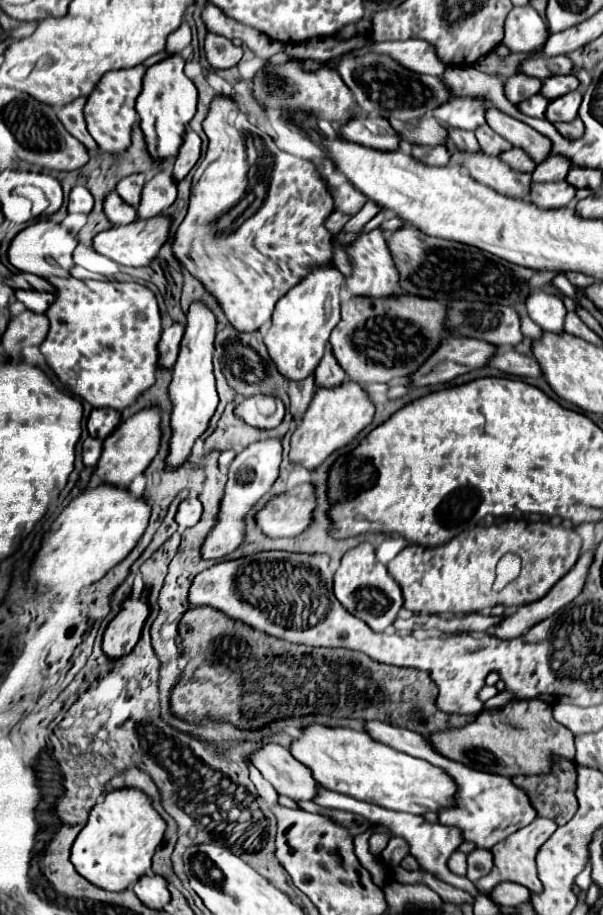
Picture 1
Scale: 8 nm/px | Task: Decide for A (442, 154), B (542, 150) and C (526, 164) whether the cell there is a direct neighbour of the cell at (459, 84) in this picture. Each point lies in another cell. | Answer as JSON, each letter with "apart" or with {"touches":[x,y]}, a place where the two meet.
{"A":"apart","B":{"touches":[501,110]},"C":"apart"}

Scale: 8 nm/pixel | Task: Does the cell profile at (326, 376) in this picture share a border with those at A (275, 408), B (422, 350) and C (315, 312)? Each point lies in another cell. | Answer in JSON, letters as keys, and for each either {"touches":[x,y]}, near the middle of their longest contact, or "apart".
{"A":"apart","B":{"touches":[337,361]},"C":{"touches":[320,358]}}

